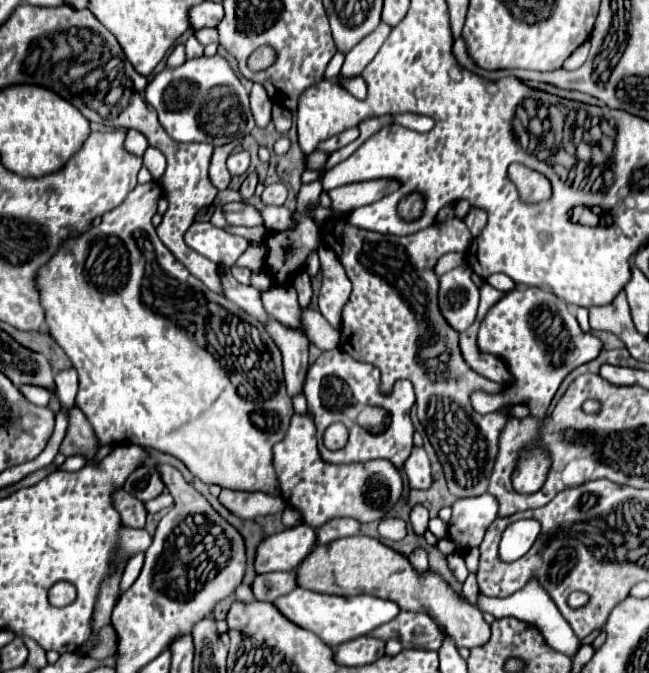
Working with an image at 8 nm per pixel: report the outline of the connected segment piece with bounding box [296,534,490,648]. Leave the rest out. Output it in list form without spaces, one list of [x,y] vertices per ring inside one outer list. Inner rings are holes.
[[[350,536],[350,538],[340,538],[336,542],[332,542],[330,546],[316,546],[310,556],[300,564],[300,568],[296,570],[296,574],[300,576],[300,586],[306,590],[314,590],[314,592],[322,592],[322,594],[342,594],[342,596],[352,596],[352,594],[372,594],[384,600],[392,600],[400,606],[400,610],[406,612],[422,612],[428,614],[436,624],[440,624],[446,634],[454,640],[454,644],[458,648],[476,648],[488,642],[490,636],[490,626],[484,622],[482,612],[472,606],[462,594],[454,592],[454,588],[434,570],[426,570],[426,572],[418,572],[404,554],[384,546],[380,540],[370,538],[370,536]]]

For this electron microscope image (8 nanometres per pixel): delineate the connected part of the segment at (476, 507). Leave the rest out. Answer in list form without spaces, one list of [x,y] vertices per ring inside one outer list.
[[[484,494],[468,500],[454,502],[454,514],[448,524],[448,536],[460,546],[460,552],[478,546],[486,528],[498,516],[498,502],[494,496]]]

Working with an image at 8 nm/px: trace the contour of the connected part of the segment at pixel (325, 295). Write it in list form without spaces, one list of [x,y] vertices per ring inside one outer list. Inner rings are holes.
[[[322,244],[318,248],[318,256],[322,271],[322,288],[318,294],[318,306],[322,308],[322,316],[336,330],[340,330],[342,308],[348,302],[352,284],[350,284],[338,256],[331,248]]]

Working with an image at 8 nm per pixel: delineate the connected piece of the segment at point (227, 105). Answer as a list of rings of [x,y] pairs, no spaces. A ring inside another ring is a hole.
[[[220,54],[198,56],[194,60],[186,60],[178,68],[164,68],[148,84],[146,96],[148,102],[156,108],[160,124],[176,142],[208,142],[212,146],[222,146],[232,140],[244,138],[252,132],[252,128],[256,128],[248,92],[230,68],[228,60]]]

